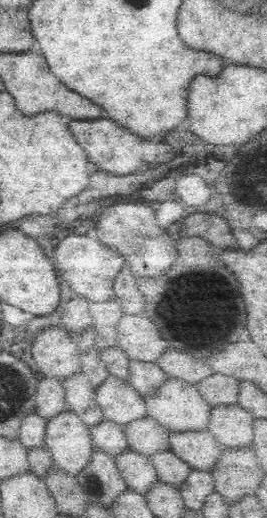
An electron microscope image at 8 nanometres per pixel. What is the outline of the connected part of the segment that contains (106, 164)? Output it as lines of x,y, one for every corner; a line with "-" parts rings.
105,118
93,120
93,122
71,120
71,122
67,122
67,128
81,144
81,148
87,154
88,162
91,162
97,170
103,170
106,173
125,177
131,175
138,166
167,162
169,158
174,157
173,149
169,148
169,144
163,144
158,138
157,140
153,140
153,138
143,140
143,138
131,134
129,130
121,130
121,128
113,126
113,122
109,122

